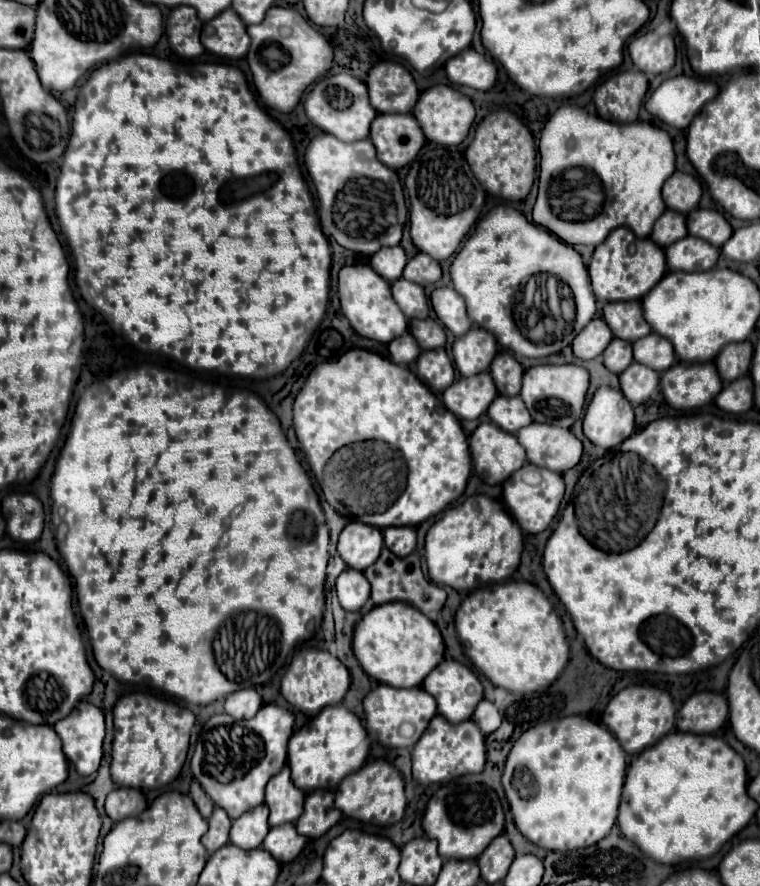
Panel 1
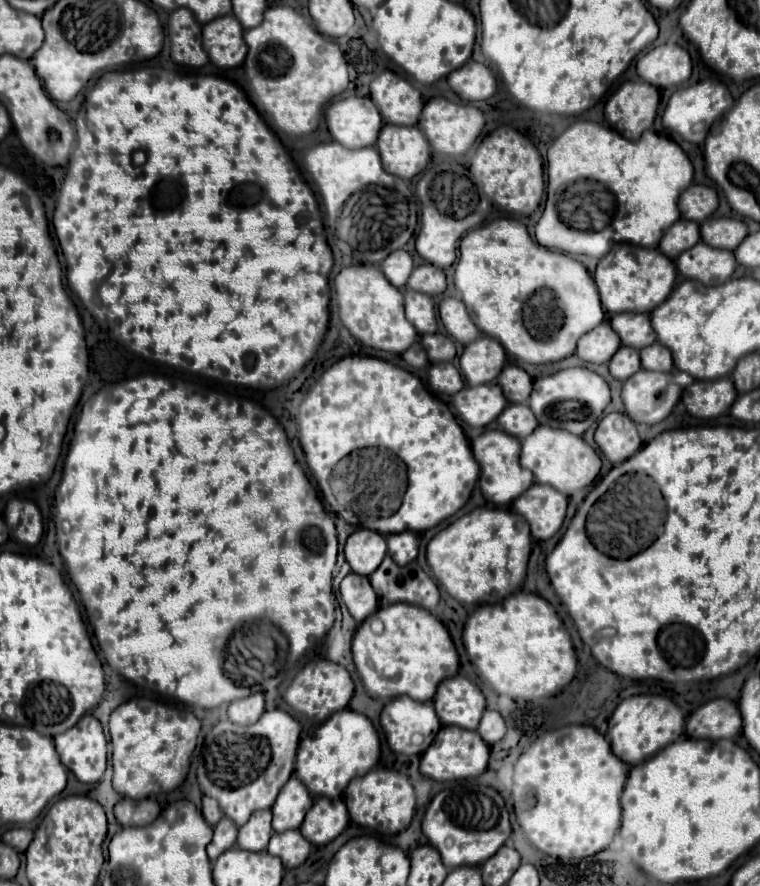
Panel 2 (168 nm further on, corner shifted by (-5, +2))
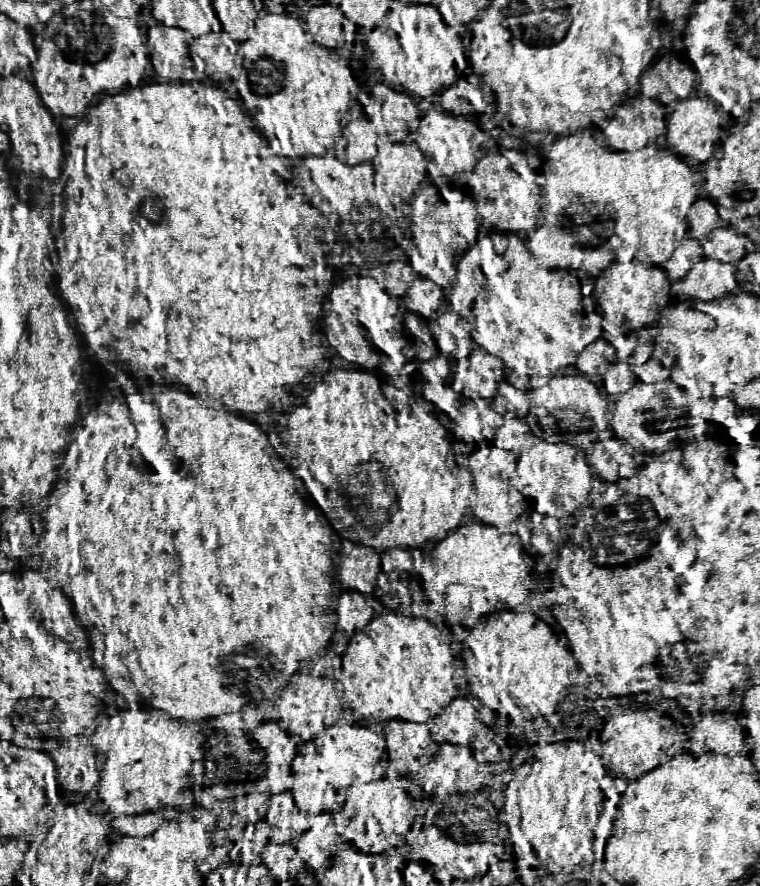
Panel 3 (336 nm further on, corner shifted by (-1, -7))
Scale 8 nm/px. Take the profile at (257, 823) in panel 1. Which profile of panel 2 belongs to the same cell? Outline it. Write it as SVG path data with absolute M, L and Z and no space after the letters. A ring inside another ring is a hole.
M258 810L250 816L250 820L240 826L238 830L238 848L262 852L266 850L266 844L272 836L272 812L270 810Z

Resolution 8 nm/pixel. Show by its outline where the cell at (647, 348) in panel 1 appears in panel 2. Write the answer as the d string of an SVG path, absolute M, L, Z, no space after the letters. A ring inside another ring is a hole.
M658 342L650 344L650 348L642 348L640 358L642 358L642 368L644 370L658 370L658 372L674 370L672 352Z

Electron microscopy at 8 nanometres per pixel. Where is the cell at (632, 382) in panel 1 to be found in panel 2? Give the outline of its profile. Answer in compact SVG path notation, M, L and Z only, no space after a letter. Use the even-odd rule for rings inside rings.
M638 370L624 382L624 412L636 424L656 424L664 420L680 400L682 386L668 372Z

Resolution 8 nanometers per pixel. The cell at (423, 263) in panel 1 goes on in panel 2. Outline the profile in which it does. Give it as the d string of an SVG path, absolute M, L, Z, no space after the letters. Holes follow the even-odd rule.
M422 264L412 270L412 274L408 278L408 286L416 292L436 296L446 290L446 276L434 264Z

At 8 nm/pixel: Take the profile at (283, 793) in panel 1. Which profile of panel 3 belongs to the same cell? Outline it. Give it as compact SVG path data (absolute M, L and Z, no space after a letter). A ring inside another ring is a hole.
M280 793L270 797L266 803L266 823L270 829L270 843L274 845L296 845L298 837L310 827L308 817L298 811L292 803L290 793Z

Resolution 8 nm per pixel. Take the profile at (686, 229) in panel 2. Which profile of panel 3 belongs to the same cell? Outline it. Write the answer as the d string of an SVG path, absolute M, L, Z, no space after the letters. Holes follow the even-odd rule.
M686 237L680 247L670 255L668 261L662 263L662 269L670 279L682 279L698 261L702 261L702 247L696 239Z

